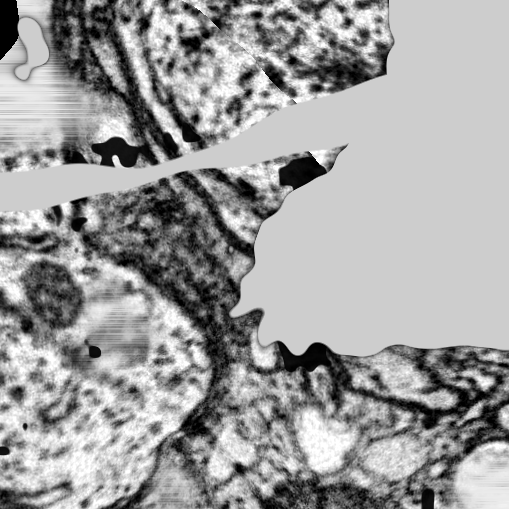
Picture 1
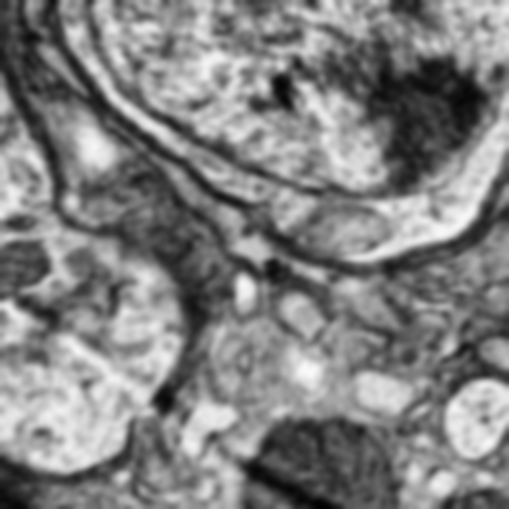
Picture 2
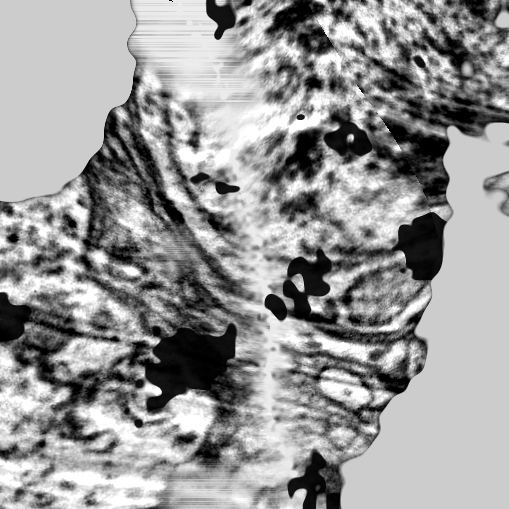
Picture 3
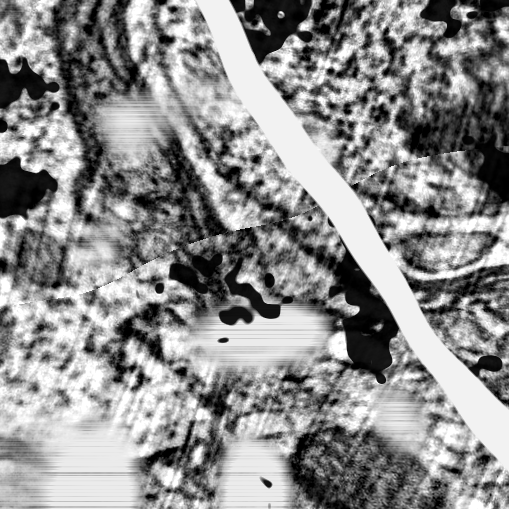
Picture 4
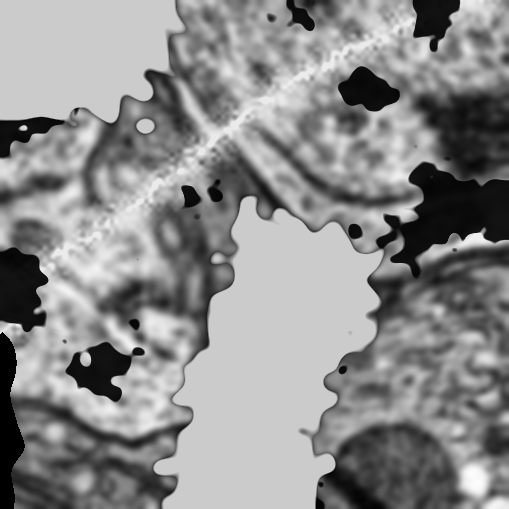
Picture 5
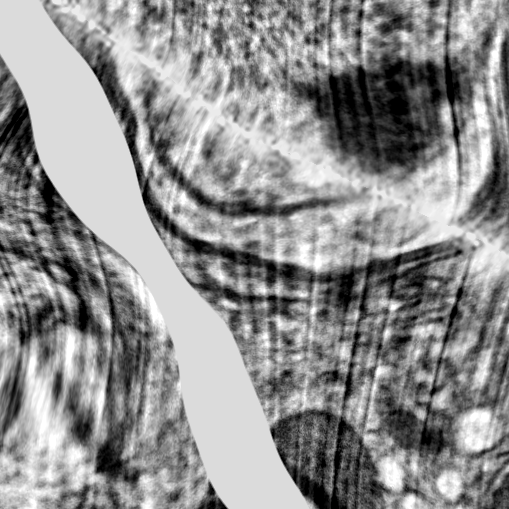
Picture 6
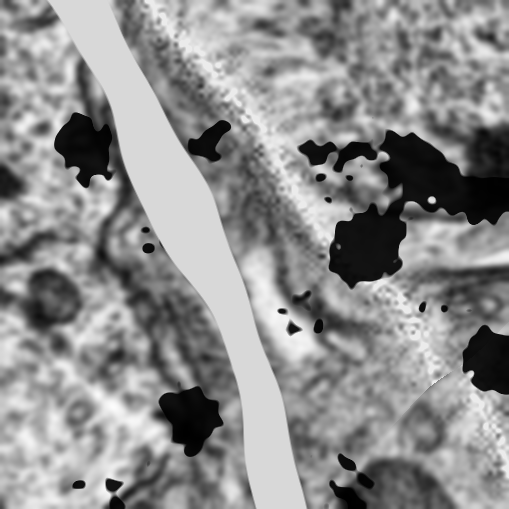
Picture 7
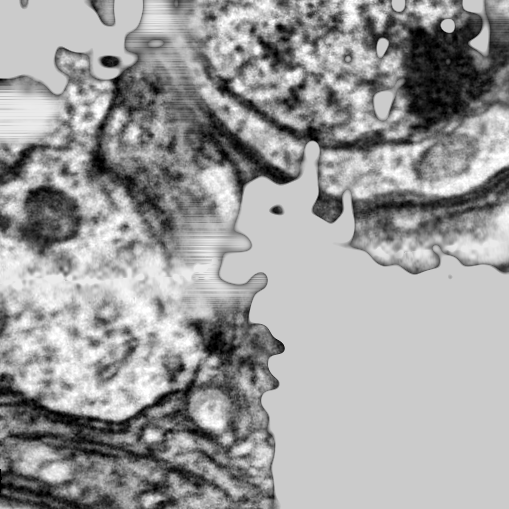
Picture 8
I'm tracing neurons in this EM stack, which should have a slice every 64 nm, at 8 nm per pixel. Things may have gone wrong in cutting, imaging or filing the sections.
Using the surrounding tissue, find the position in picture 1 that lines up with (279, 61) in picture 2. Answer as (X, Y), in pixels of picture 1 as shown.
(273, 56)

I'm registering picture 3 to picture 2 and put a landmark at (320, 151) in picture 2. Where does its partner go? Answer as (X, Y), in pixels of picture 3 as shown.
(332, 216)

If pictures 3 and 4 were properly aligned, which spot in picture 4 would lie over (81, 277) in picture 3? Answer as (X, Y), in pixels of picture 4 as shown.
(73, 215)

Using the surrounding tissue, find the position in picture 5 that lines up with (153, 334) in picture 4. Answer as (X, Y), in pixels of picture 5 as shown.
(135, 314)

